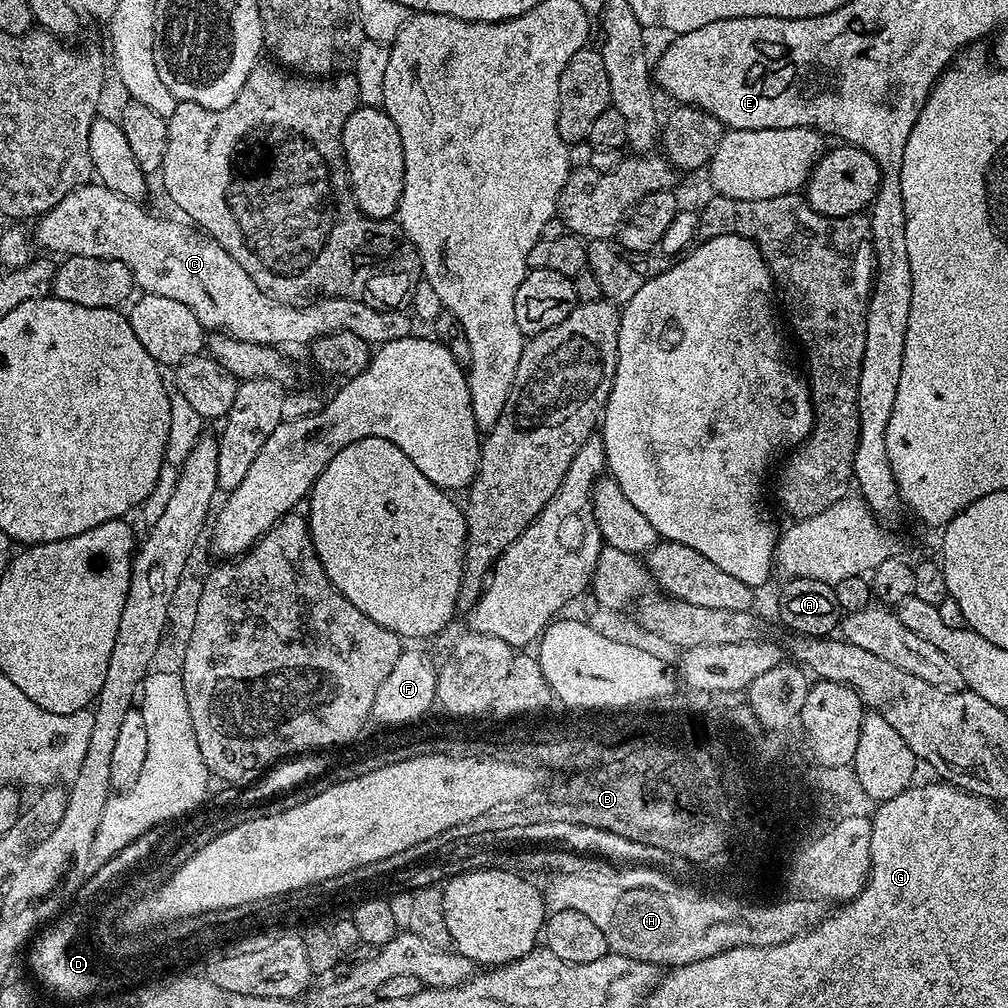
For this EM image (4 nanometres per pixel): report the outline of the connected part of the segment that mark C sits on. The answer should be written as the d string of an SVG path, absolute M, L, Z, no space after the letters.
M89 182L66 194L66 198L58 202L58 206L54 206L35 221L34 240L37 245L40 243L42 247L49 248L52 252L64 252L60 254L65 257L85 256L122 262L132 271L135 287L141 293L162 294L162 298L174 298L174 302L182 302L182 306L190 306L190 310L194 310L194 318L198 318L204 329L230 335L235 340L273 346L285 346L284 344L310 346L323 336L349 332L358 334L358 338L362 338L369 346L379 346L413 335L413 317L407 312L408 317L404 310L375 308L341 296L316 298L299 306L273 300L271 296L258 290L254 278L250 278L250 274L246 274L246 270L238 266L234 257L216 239L197 234L187 223L179 224L176 220L155 216L154 213L147 212L144 206L143 203L126 198L122 194L114 194L114 190L110 190L104 184Z

